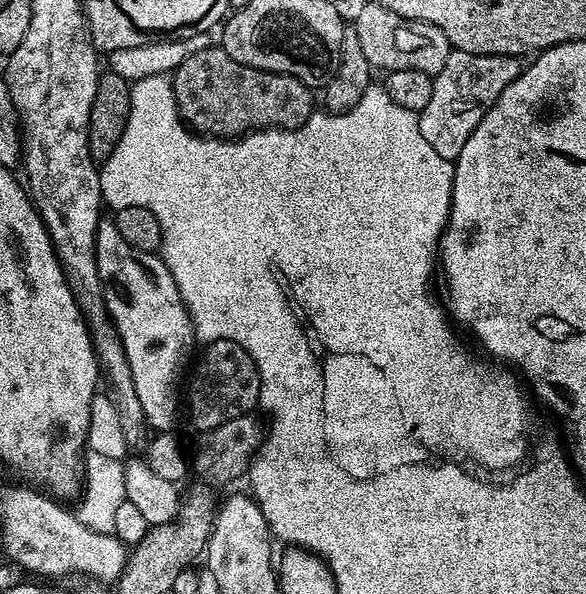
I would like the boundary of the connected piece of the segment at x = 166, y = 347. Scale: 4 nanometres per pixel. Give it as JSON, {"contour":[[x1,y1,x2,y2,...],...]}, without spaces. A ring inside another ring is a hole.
{"contour":[[143,271,143,275,123,275,123,287,127,287,127,295,139,295,135,303,123,303,127,311,119,311,115,307,115,295,123,295,123,291,115,291,111,283,103,283,103,300,112,323,121,337,126,359,129,361,133,375,134,388,138,401,141,402,144,422,157,433,174,430,177,421,177,389,175,387,185,365,191,345,195,343,194,327,191,315,184,305,177,285,171,287,172,274,167,279,155,279,151,271],[147,291,155,291,155,295,147,295],[119,315,123,315,123,323,119,323]]}

